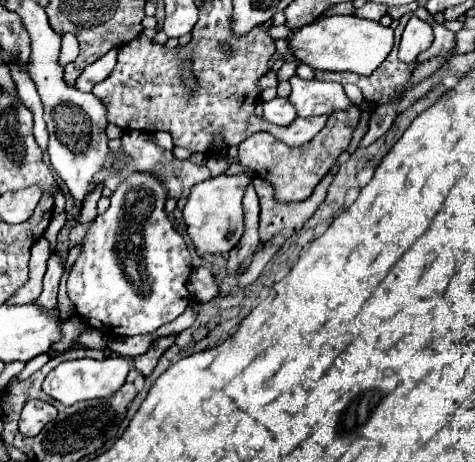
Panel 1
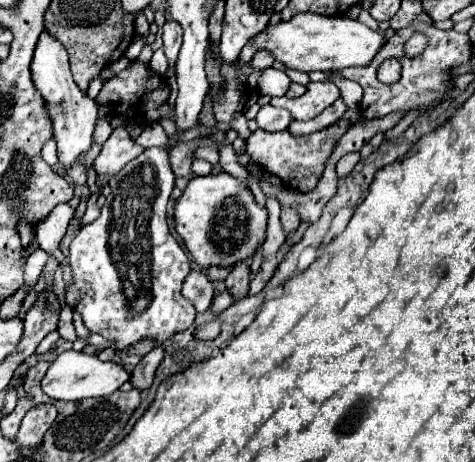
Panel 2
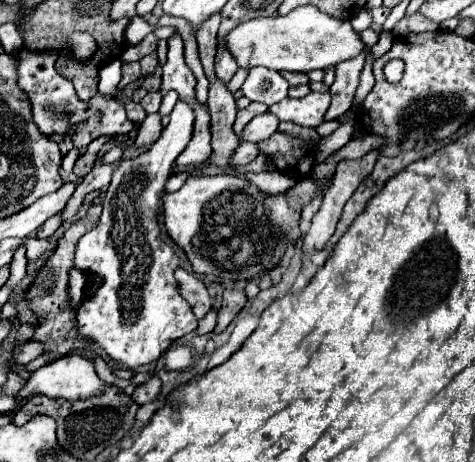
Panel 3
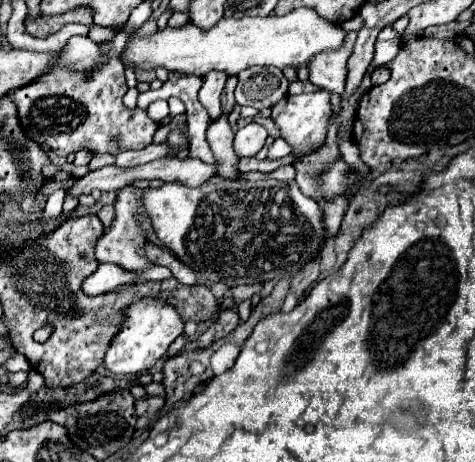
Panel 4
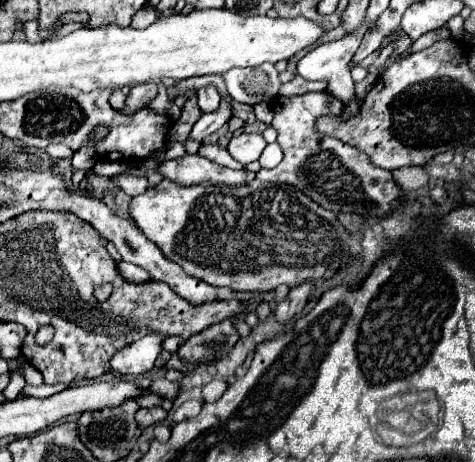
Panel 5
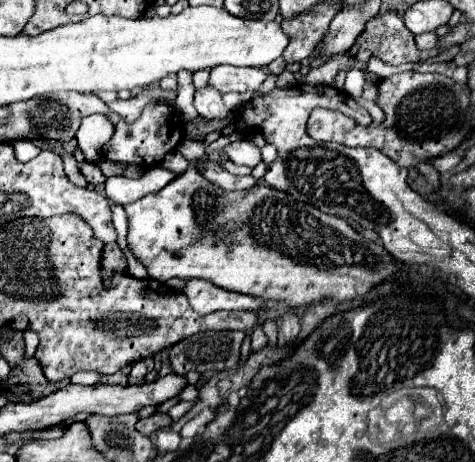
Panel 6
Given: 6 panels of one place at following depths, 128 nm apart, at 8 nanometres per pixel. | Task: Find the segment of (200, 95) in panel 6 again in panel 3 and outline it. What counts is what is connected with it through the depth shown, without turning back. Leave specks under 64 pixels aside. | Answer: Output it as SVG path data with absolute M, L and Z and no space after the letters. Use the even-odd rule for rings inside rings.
M218 44L218 54L216 54L216 64L214 64L214 74L220 82L228 82L234 72L238 70L236 60L232 58L232 54L228 54L228 50L224 48L224 44Z

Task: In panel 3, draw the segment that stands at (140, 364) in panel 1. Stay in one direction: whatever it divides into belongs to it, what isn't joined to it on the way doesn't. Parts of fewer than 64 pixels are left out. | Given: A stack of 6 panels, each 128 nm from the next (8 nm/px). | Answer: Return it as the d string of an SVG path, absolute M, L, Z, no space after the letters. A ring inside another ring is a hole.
M152 376L146 384L142 384L142 386L138 386L138 388L134 390L132 398L134 398L134 402L136 402L138 406L142 406L142 404L148 404L148 402L154 402L154 400L158 398L160 390L162 390L162 384L160 384L158 376Z

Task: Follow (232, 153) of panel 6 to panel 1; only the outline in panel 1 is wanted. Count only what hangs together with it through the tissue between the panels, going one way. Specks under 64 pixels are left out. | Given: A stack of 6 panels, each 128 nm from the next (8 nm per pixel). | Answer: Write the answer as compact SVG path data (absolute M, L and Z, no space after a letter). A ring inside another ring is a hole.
M274 98L270 102L264 102L262 118L276 126L288 126L296 118L296 110L292 104L288 104L288 98Z

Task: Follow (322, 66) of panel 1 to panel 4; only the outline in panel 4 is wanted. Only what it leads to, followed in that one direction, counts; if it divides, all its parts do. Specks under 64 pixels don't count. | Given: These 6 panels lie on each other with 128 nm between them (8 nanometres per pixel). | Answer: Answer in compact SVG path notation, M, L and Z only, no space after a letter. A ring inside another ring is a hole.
M296 8L286 16L220 18L210 30L202 30L194 22L188 22L178 28L166 26L150 36L132 36L120 54L120 60L124 66L132 64L142 70L166 68L168 72L194 76L206 76L210 70L220 70L234 76L252 66L306 66L316 52L338 48L338 44L344 42L344 36L346 32L340 26L320 18L310 8Z

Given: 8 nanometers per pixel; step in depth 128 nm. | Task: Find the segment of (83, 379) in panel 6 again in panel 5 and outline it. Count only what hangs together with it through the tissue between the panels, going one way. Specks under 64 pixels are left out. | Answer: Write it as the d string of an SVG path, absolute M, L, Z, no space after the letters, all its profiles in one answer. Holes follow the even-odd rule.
M43 383L42 385L39 385L39 386L32 386L32 385L26 384L26 386L22 390L22 393L25 396L31 396L36 398L46 398L66 389L67 387L68 385L65 383L58 383L55 385L47 385Z

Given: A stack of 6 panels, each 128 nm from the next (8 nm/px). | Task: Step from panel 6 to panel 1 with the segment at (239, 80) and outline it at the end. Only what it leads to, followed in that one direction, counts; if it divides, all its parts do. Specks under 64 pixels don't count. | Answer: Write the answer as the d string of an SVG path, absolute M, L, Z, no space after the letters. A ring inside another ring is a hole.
M294 60L294 62L284 62L284 66L276 72L276 78L278 78L278 82L284 82L284 80L290 80L294 74L296 74L296 66L298 66L298 62Z

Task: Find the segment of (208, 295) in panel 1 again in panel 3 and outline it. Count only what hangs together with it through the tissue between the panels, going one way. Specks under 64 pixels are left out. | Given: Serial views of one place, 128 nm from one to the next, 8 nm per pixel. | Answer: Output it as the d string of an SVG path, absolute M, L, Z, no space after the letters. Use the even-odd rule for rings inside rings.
M176 268L174 278L180 284L180 294L190 304L192 312L196 314L196 318L202 320L206 316L206 312L210 310L210 296L208 296L208 290L206 290L204 282L198 280L194 274L188 274L182 268Z

